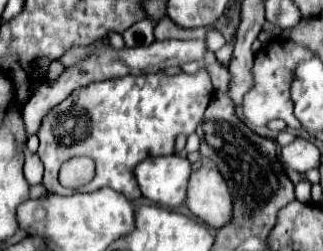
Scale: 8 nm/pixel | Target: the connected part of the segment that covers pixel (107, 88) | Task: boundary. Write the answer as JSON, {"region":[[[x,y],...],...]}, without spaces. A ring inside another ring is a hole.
{"region":[[[203,66],[195,74],[181,72],[176,75],[165,75],[165,73],[141,75],[141,77],[129,75],[121,79],[97,81],[97,83],[85,85],[83,89],[77,89],[65,101],[61,101],[55,109],[51,109],[51,115],[43,117],[41,127],[37,131],[39,157],[45,165],[45,179],[43,179],[45,187],[57,195],[71,195],[73,189],[65,189],[59,183],[59,169],[71,157],[89,155],[97,163],[97,175],[89,183],[89,191],[111,187],[131,201],[139,199],[141,189],[135,181],[135,167],[139,165],[139,161],[145,161],[147,157],[157,157],[157,155],[171,155],[175,137],[191,135],[195,127],[201,123],[203,111],[213,99],[213,91],[215,89],[213,89],[210,75]]]}

